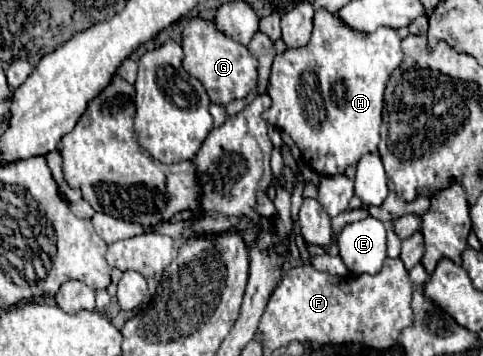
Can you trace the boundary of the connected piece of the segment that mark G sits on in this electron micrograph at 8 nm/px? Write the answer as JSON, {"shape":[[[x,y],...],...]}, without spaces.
{"shape":[[[199,16],[185,20],[181,38],[181,46],[185,52],[185,72],[189,72],[203,84],[211,102],[227,106],[233,100],[245,98],[257,86],[257,58],[247,50],[247,46],[221,32],[213,20],[203,20]]]}

